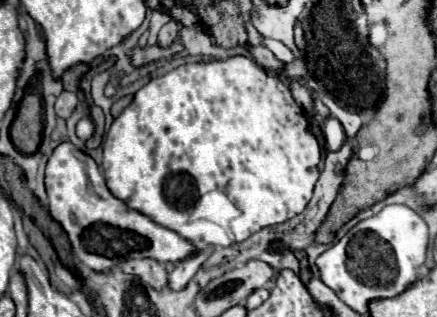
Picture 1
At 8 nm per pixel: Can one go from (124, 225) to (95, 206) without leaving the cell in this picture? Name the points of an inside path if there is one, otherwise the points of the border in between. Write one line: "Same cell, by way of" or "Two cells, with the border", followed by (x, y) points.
Same cell, by way of (110, 211)

